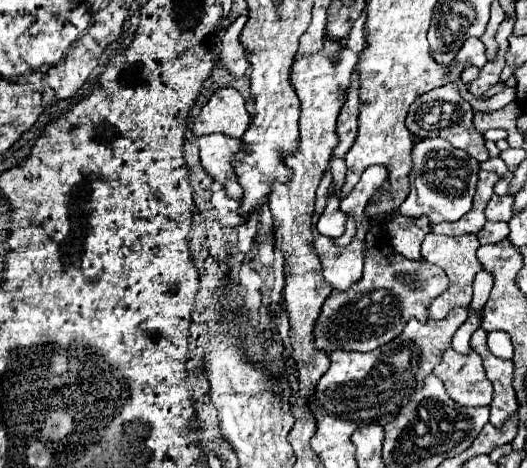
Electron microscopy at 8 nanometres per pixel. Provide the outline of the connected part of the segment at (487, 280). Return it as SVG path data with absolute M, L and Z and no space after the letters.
M481 269L477 275L475 275L475 281L473 281L473 309L479 311L485 301L489 299L489 293L491 293L491 285L493 285L493 277L491 273L487 273L485 269Z

